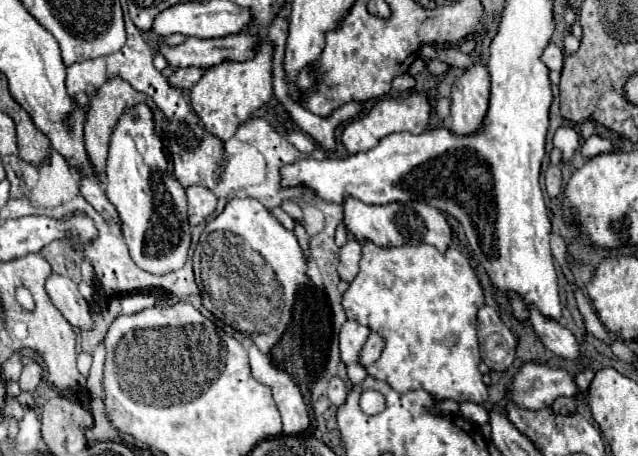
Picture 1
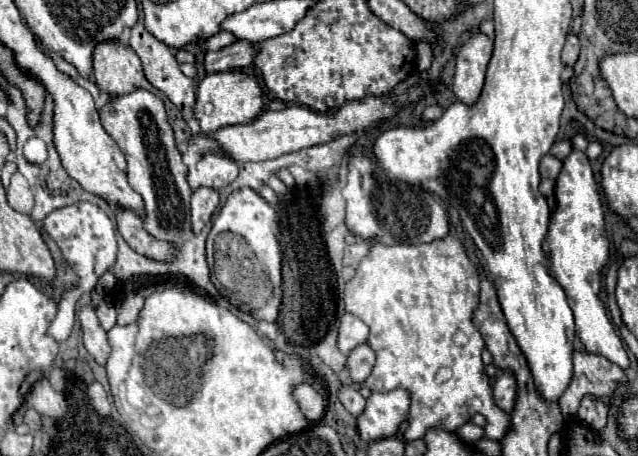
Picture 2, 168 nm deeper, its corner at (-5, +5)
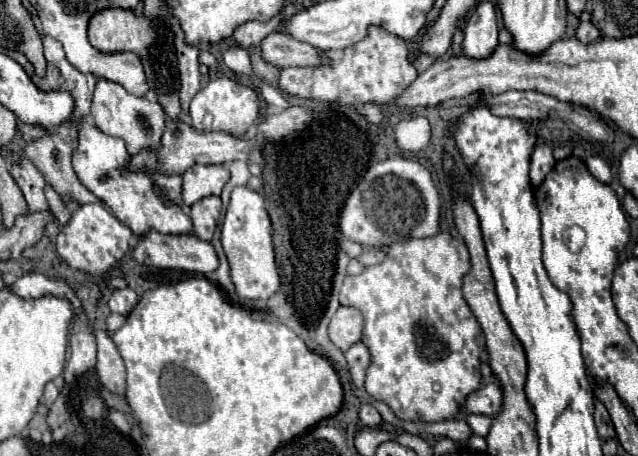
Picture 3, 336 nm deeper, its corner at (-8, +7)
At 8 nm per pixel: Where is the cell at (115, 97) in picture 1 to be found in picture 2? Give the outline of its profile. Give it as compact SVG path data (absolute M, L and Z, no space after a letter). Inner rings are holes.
M119 40L99 42L93 50L93 76L101 90L115 96L129 94L137 88L157 92L145 78L141 60L131 46L123 46Z

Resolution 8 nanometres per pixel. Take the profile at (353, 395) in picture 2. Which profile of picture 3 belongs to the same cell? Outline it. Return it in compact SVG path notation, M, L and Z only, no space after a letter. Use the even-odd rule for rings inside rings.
M362 404L358 416L360 416L360 420L362 420L366 426L378 426L378 424L382 424L382 416L380 416L378 410L376 410L374 406L370 406L370 404Z

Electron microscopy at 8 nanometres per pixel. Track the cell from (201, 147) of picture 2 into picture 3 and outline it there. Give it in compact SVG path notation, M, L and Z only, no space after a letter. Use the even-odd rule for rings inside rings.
M192 166L184 174L184 188L182 198L186 206L192 206L194 202L206 198L206 196L220 196L224 184L230 178L230 172L226 166Z

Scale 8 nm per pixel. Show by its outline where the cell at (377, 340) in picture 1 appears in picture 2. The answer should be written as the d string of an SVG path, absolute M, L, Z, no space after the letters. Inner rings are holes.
M361 344L361 346L353 348L351 354L347 356L351 380L359 382L359 384L363 384L365 378L371 374L373 364L375 364L375 352L369 348L369 344Z

